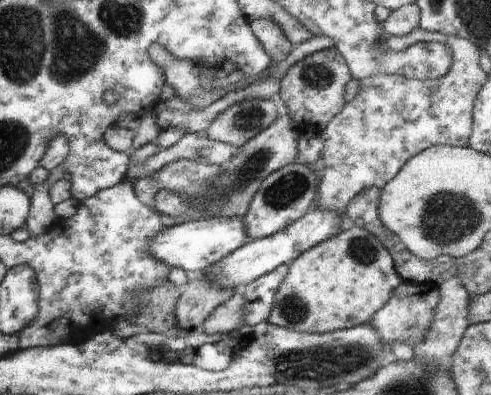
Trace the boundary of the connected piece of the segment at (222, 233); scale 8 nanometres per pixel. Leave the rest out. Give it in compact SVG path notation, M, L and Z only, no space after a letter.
M209 217L165 227L150 240L150 253L170 268L183 268L185 272L205 271L218 260L242 247L247 240L244 222L239 217Z

